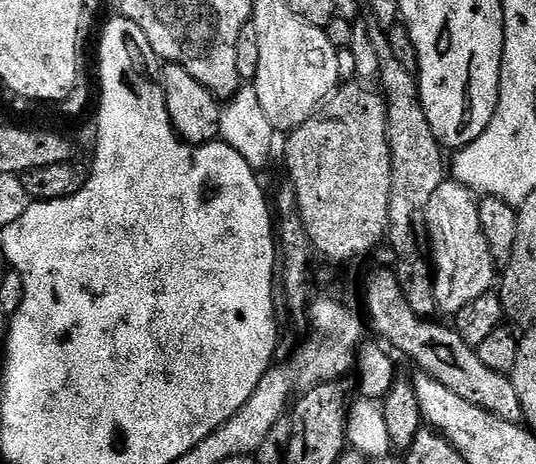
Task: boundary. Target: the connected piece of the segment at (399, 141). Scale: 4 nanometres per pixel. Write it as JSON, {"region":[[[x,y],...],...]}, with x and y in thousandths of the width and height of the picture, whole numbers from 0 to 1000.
{"region":[[[698,58],[688,69],[707,131],[705,179],[720,220],[720,272],[731,343],[731,412],[726,414],[720,519],[728,524],[737,550],[750,558],[744,606],[761,657],[785,683],[804,685],[817,664],[810,640],[808,595],[797,584],[797,569],[793,575],[785,567],[784,524],[787,519],[789,526],[791,519],[799,435],[808,414],[832,386],[825,343],[828,325],[799,272],[787,216],[782,211],[778,168],[767,155],[763,159],[735,119],[735,106],[711,60]]]}

